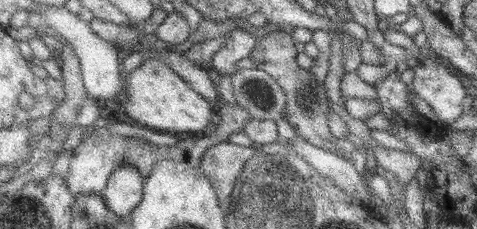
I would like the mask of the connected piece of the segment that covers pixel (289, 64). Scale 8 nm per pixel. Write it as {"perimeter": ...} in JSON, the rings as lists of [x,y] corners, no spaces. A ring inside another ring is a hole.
{"perimeter":[[[276,31],[264,35],[254,47],[249,58],[255,62],[254,65],[257,65],[260,71],[266,71],[284,88],[287,95],[287,108],[283,117],[292,125],[298,138],[302,138],[316,147],[336,152],[339,156],[346,155],[341,150],[336,149],[334,144],[336,139],[328,129],[328,112],[332,110],[330,110],[330,103],[328,102],[326,85],[316,79],[310,69],[302,69],[296,63],[297,55],[296,43],[294,43],[290,32]]]}

